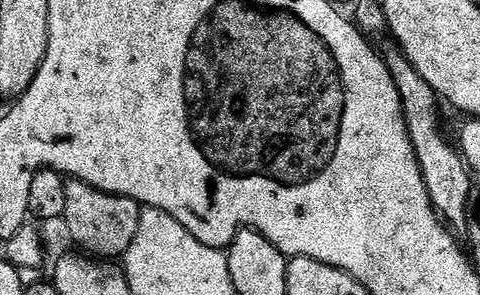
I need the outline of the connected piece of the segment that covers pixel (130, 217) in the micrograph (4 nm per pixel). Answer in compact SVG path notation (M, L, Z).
M68 179L65 186L65 214L61 224L67 227L76 249L96 258L122 258L126 256L133 238L137 238L140 211L140 205L134 200L102 192L80 180Z

